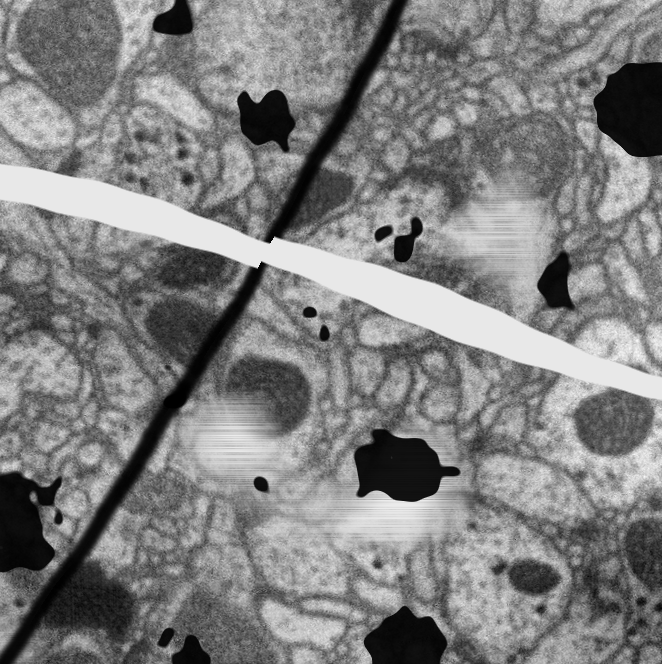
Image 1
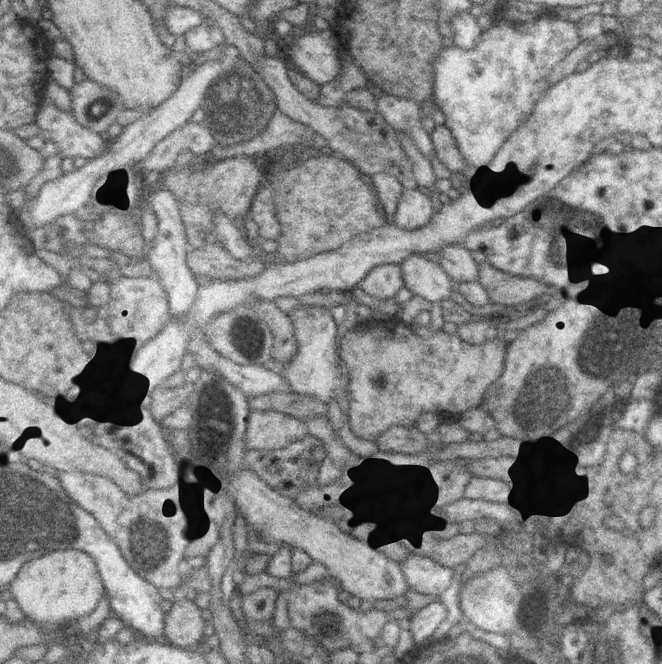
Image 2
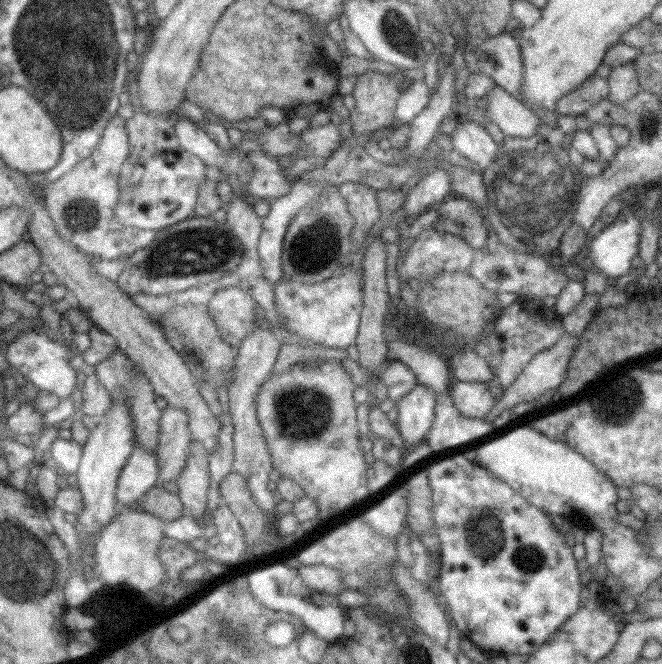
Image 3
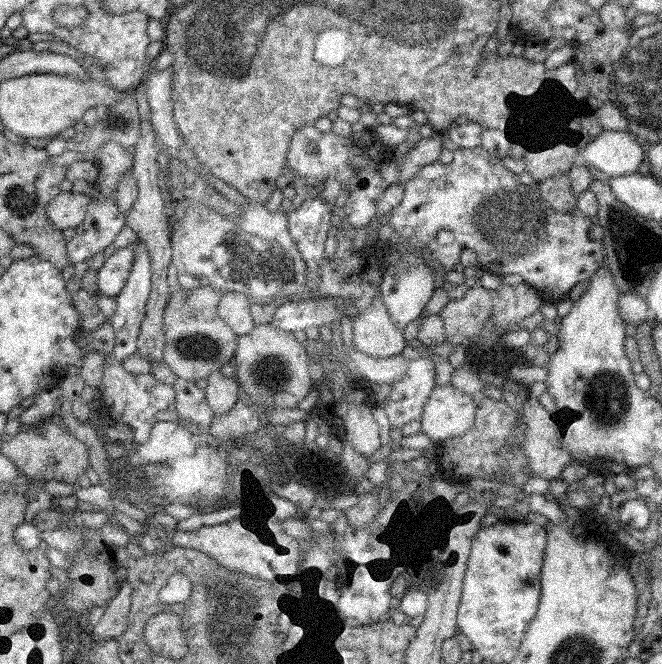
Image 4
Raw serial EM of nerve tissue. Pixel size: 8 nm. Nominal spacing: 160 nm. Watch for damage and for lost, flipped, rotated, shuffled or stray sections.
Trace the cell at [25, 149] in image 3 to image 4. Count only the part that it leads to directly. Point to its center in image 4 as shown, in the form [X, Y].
[34, 106]

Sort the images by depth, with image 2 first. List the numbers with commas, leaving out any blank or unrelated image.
2, 3, 1, 4

